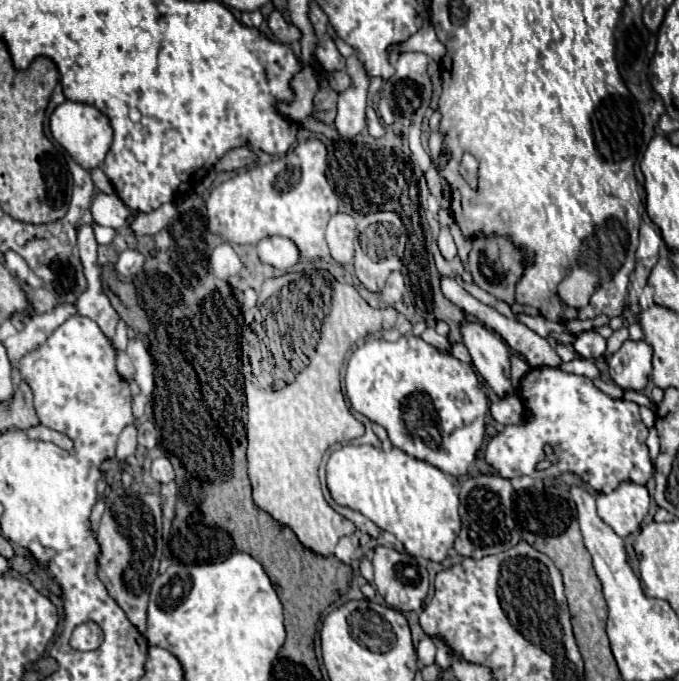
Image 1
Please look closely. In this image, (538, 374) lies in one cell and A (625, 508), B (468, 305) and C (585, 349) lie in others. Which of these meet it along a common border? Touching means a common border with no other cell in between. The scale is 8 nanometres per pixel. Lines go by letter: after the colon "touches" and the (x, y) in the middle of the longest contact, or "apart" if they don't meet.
A: touches (620, 485)
B: touches (546, 365)
C: apart

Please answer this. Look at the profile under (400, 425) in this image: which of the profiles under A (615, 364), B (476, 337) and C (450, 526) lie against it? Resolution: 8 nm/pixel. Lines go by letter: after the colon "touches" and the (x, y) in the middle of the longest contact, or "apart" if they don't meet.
A: apart
B: touches (475, 369)
C: touches (425, 462)

